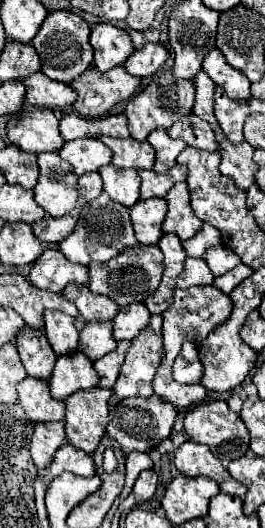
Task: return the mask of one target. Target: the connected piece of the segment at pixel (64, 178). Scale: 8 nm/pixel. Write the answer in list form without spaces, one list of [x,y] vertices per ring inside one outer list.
[[[40,153],[36,157],[40,177],[34,187],[34,199],[50,217],[62,217],[76,205],[78,177],[72,175],[58,153]]]

